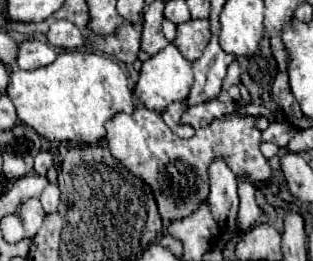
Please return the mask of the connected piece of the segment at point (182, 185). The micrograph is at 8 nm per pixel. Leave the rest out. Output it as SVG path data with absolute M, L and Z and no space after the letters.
M137 106L131 114L119 112L105 122L107 130L105 140L109 152L127 170L143 178L153 188L161 218L165 222L171 222L193 214L199 208L199 204L207 200L209 194L207 166L215 156L225 158L225 162L235 174L247 176L257 186L271 178L269 162L259 152L261 132L253 126L253 122L255 122L253 116L217 118L209 126L199 128L193 138L183 140L177 134L173 134L173 130L163 122L161 114L145 106Z

